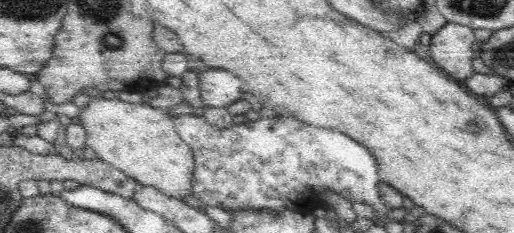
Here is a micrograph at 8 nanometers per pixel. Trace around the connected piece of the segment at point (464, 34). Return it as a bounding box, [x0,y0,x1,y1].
[430,20,477,83]

